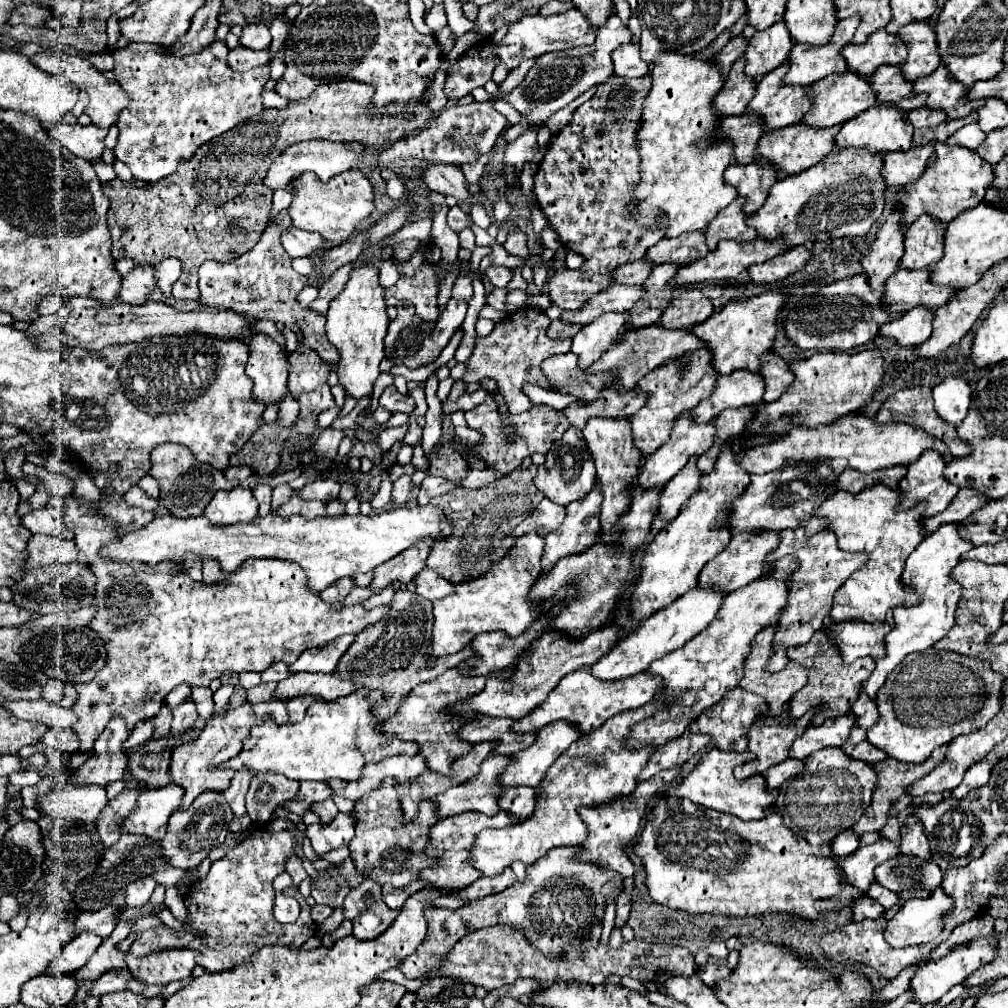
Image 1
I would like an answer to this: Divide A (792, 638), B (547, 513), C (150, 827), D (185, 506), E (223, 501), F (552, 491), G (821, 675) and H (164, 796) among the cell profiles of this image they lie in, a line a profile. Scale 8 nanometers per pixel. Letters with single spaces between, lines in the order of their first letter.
A
B
C H
D
E
F
G

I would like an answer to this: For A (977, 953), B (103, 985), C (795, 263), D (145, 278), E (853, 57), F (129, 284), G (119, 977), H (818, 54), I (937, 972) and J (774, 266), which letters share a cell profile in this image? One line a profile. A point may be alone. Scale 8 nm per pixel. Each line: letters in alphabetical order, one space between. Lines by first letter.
A I
B G
C J
D F
E
H

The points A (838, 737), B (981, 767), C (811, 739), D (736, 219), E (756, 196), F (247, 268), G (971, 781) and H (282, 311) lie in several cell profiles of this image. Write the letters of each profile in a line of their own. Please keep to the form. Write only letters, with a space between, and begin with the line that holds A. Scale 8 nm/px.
A C
B G
D
E
F H

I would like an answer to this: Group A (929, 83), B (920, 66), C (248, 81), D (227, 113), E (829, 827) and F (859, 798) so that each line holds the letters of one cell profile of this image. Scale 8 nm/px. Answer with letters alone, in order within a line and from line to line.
A
B
C D
E F

